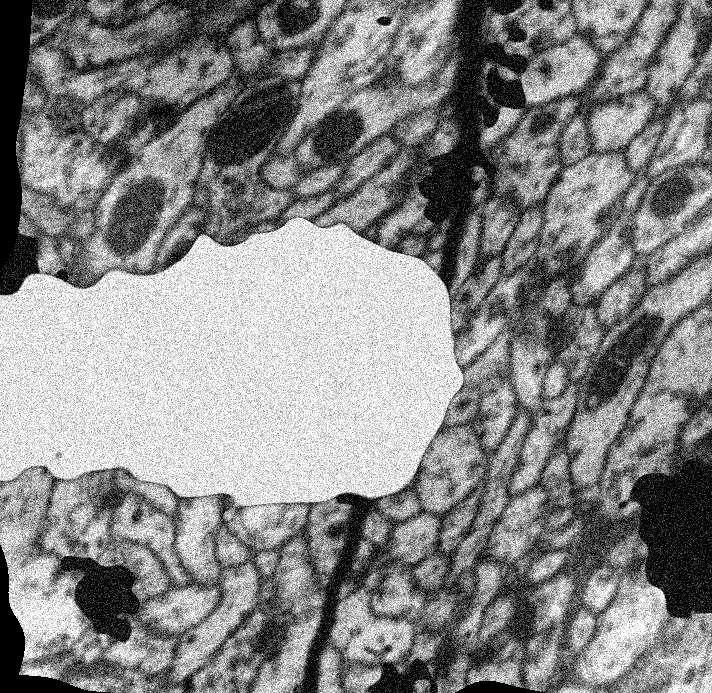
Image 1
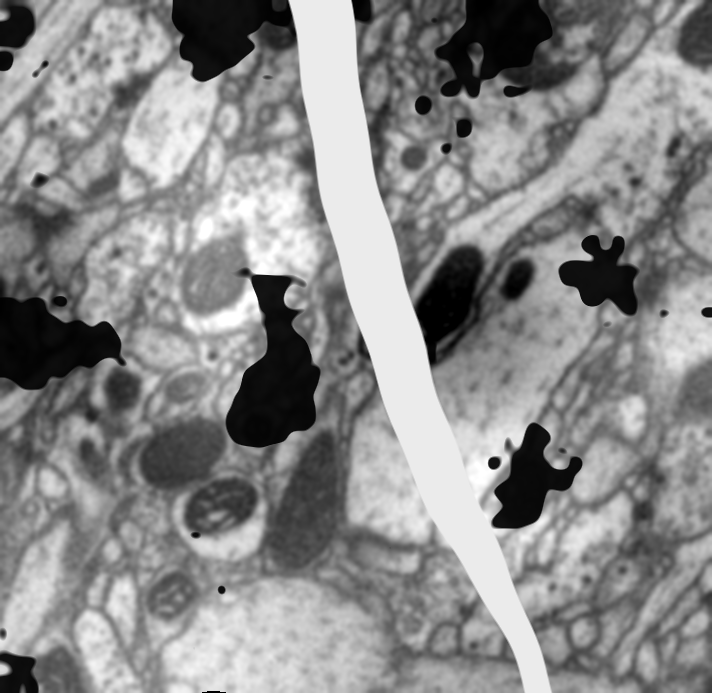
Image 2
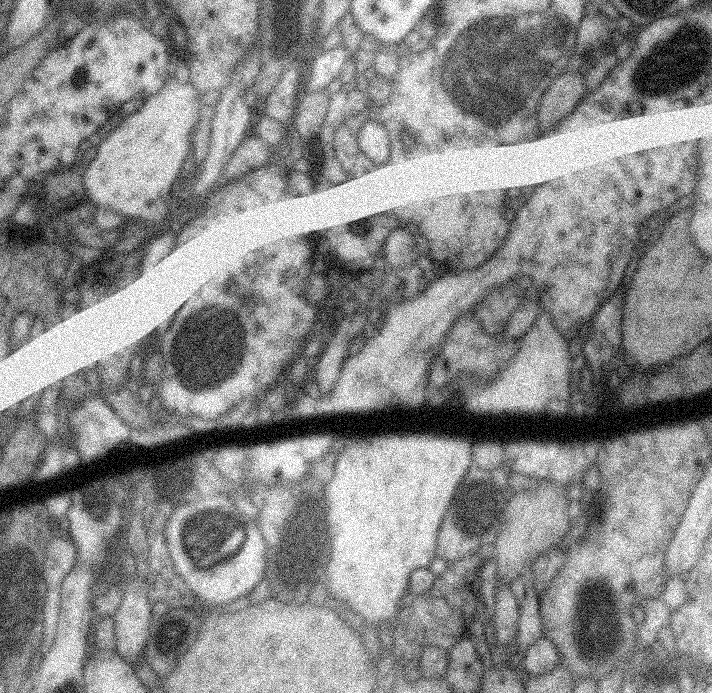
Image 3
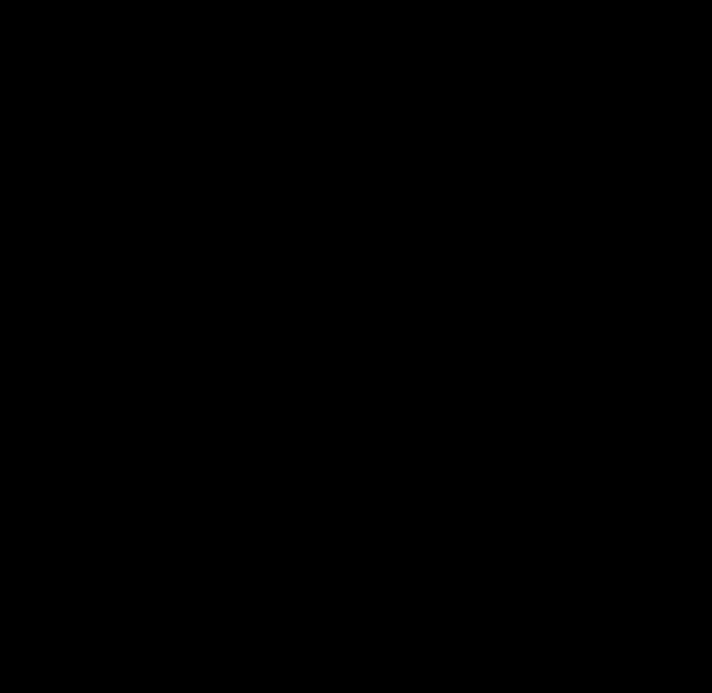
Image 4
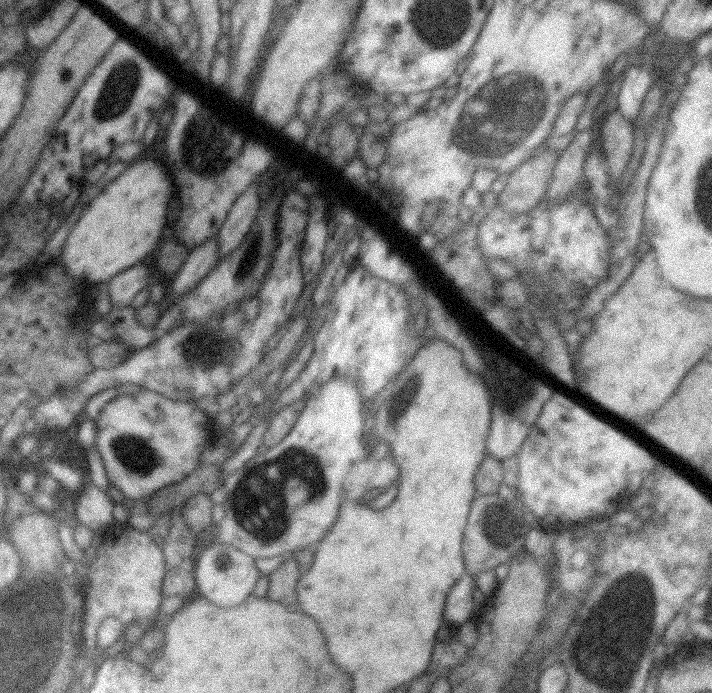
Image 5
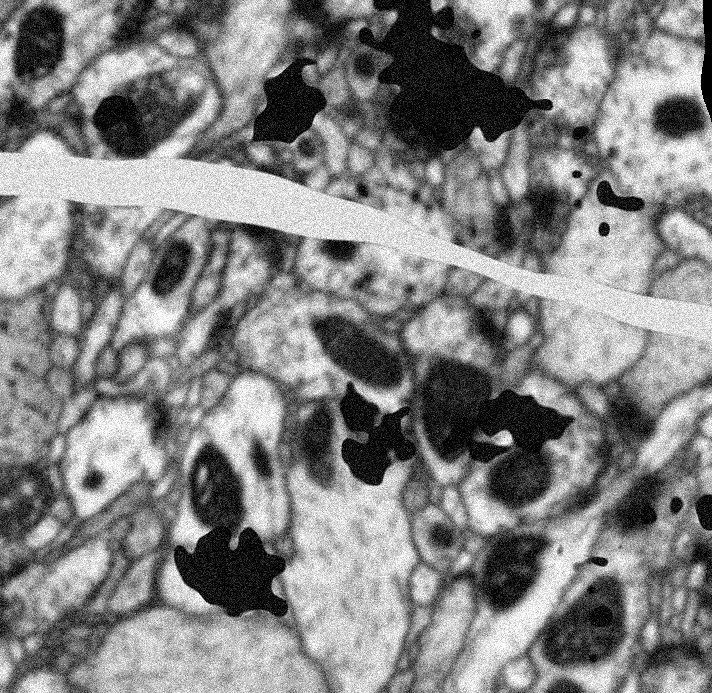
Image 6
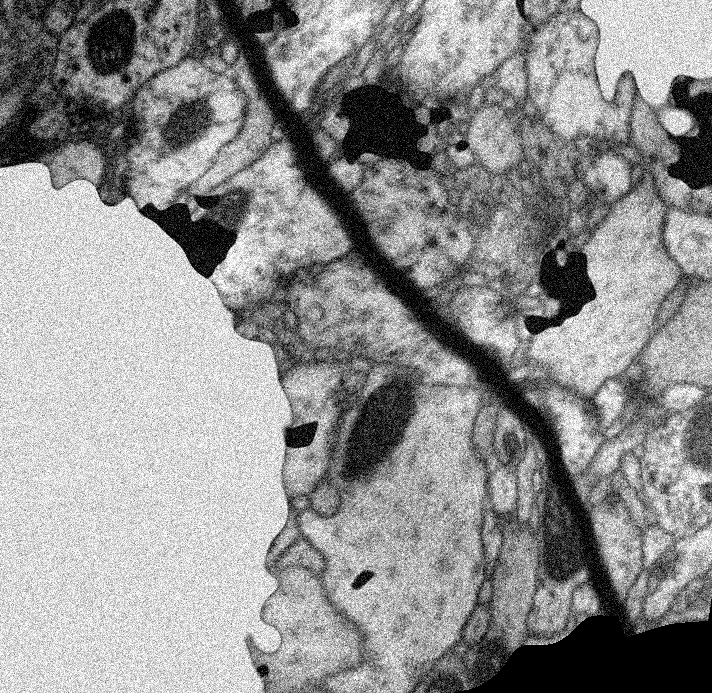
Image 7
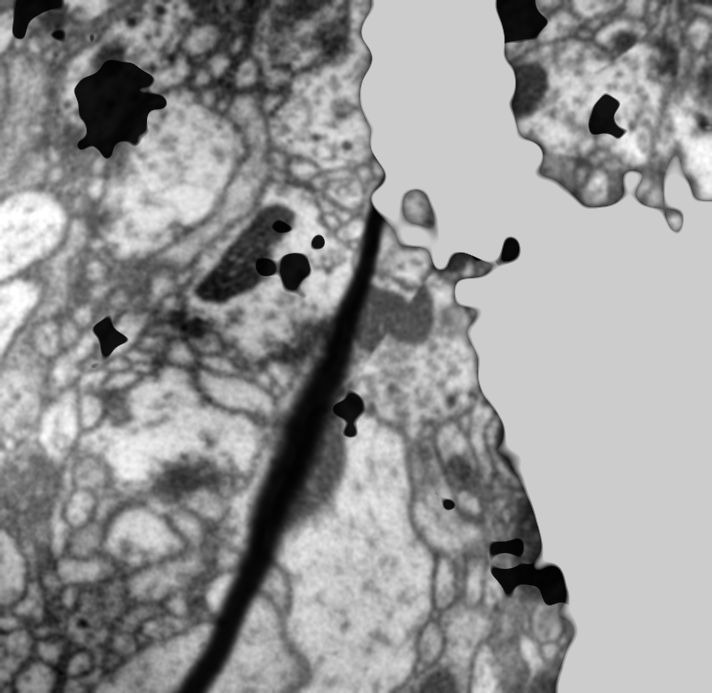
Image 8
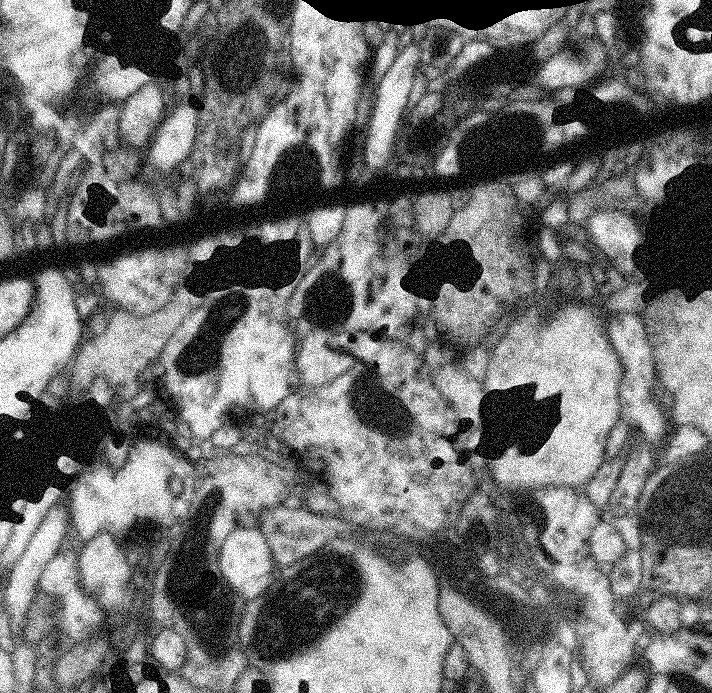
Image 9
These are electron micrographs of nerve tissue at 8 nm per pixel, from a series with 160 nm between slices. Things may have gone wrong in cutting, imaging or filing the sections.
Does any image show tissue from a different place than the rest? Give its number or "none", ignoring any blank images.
1

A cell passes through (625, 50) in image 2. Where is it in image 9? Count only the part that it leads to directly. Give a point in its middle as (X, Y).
(432, 212)

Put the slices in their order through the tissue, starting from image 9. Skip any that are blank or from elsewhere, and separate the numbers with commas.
9, 8, 7, 6, 5, 3, 2

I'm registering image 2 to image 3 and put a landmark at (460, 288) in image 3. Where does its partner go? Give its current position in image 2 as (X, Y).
(506, 206)

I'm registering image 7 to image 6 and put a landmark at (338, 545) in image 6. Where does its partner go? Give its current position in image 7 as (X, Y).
(402, 476)

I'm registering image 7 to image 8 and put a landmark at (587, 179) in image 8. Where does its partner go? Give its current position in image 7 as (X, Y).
(580, 168)

